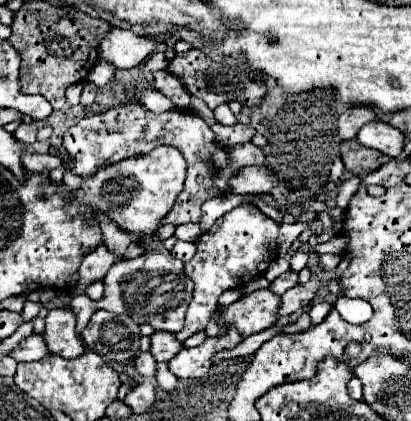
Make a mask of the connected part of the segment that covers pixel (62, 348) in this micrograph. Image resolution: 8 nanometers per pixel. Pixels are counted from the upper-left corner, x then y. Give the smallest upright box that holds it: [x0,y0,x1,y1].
[44,309,84,359]

